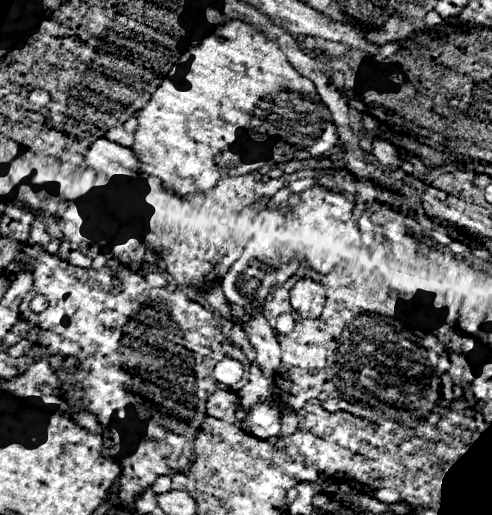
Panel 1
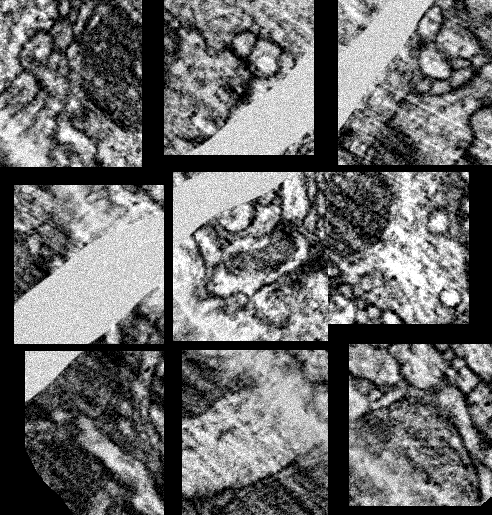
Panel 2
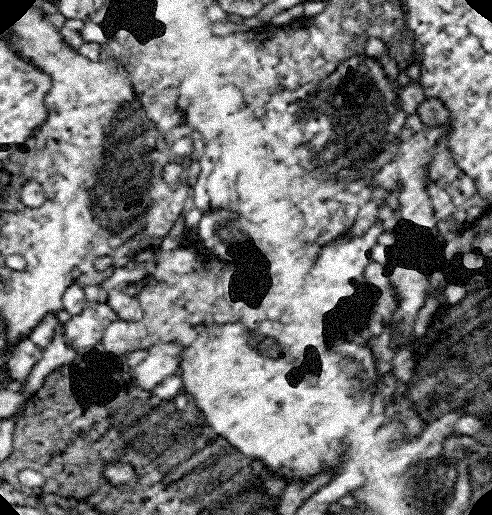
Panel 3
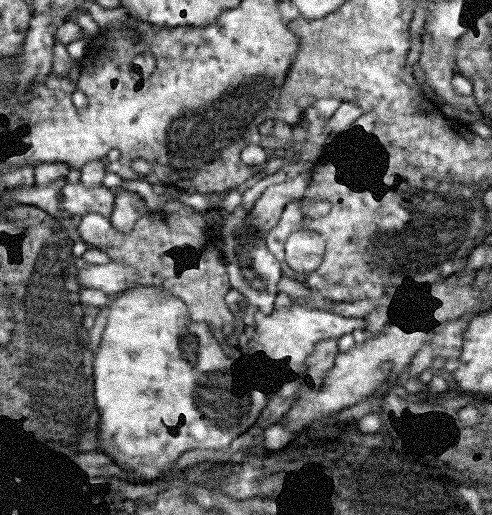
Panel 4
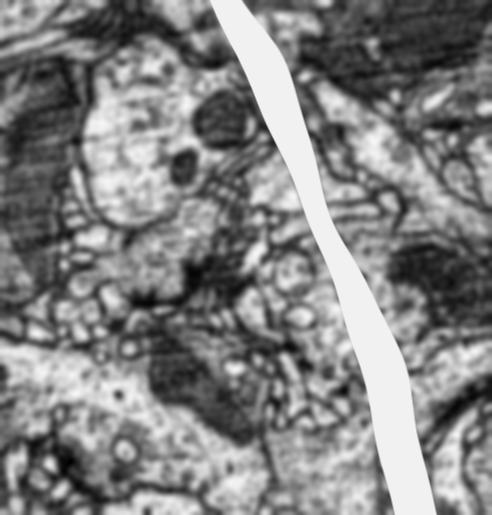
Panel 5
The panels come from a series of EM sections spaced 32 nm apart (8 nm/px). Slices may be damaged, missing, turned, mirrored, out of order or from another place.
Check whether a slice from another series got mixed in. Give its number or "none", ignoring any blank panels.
none

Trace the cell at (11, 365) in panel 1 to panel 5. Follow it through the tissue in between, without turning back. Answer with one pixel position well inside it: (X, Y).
(39, 480)

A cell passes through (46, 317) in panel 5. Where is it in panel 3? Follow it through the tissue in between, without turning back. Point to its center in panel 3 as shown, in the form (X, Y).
(58, 353)

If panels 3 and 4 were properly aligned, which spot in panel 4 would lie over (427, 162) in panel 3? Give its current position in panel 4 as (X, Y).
(444, 316)

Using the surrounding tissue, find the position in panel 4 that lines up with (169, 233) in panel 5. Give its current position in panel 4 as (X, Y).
(181, 284)

